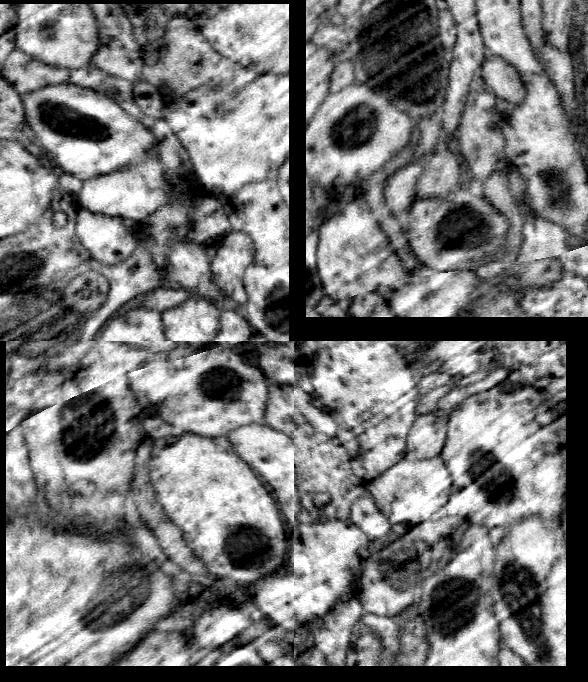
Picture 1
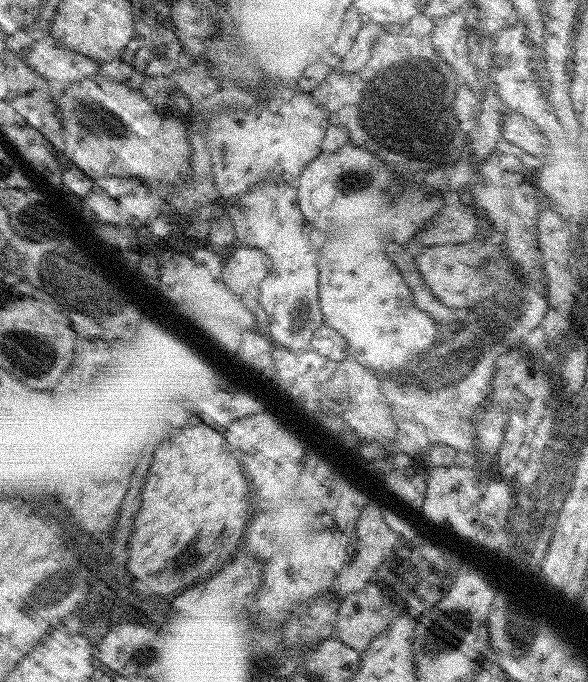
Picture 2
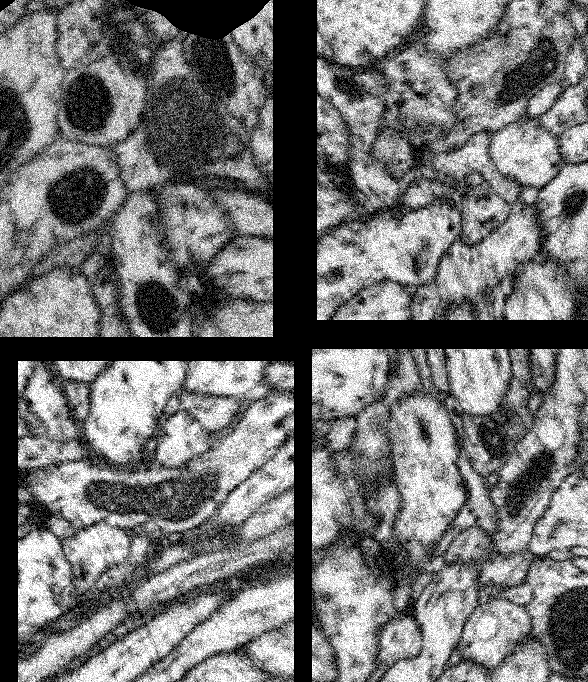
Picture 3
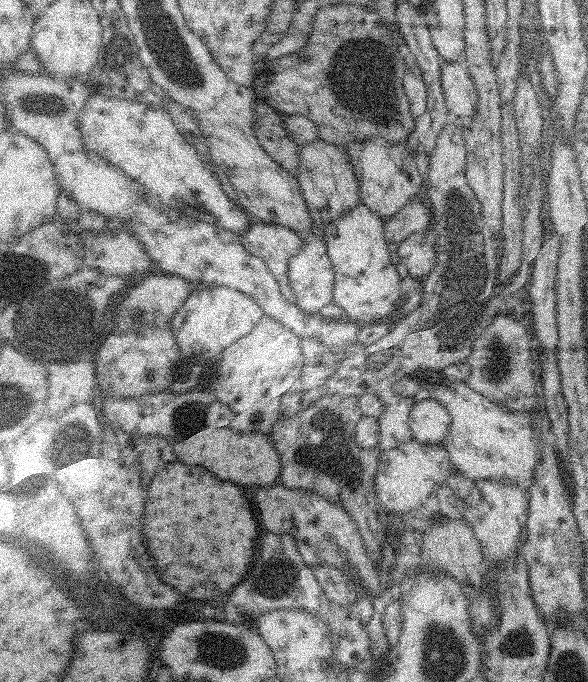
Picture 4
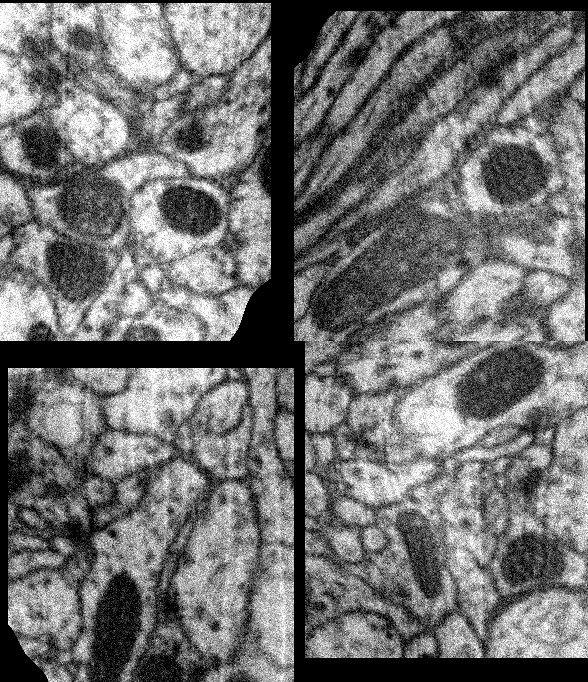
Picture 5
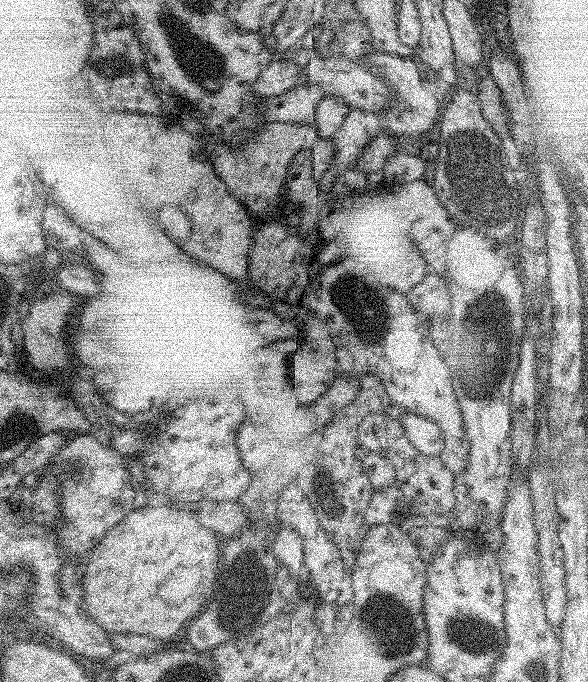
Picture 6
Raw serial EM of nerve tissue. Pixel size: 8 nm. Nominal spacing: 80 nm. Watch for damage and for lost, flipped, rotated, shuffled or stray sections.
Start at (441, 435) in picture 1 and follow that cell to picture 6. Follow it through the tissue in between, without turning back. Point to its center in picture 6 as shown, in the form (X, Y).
(423, 435)

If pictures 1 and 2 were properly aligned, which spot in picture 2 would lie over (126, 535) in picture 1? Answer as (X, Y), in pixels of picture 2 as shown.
(99, 523)

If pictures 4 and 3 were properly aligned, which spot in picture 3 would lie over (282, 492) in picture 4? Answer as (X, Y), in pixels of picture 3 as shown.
(442, 53)

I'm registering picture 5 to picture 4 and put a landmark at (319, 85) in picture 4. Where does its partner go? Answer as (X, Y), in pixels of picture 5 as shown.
(41, 495)

